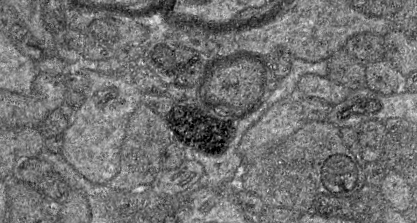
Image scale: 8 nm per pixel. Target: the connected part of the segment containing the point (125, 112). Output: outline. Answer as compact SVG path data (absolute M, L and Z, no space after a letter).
M77 63L88 78L88 87L83 93L84 103L75 110L73 121L63 132L61 154L86 179L96 184L108 184L120 171L120 154L130 117L142 103L143 93L128 77L113 77L92 68L93 63Z

